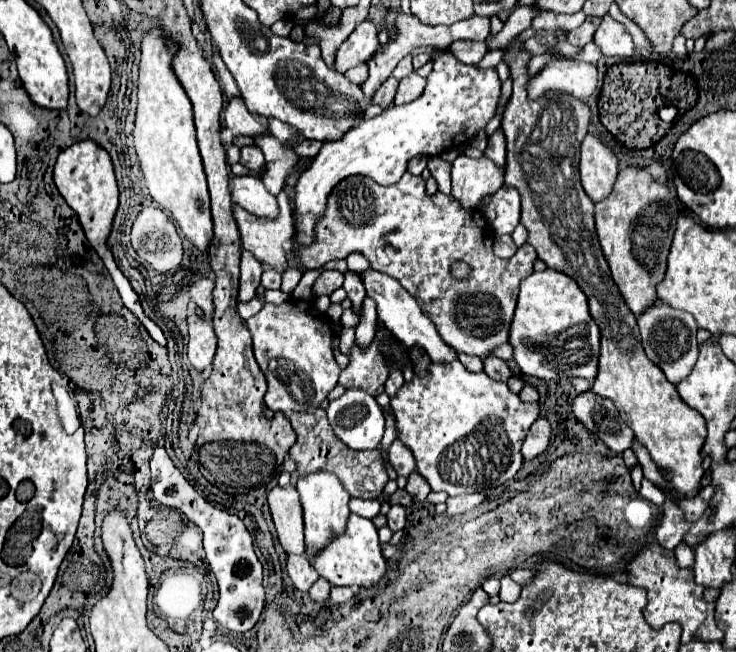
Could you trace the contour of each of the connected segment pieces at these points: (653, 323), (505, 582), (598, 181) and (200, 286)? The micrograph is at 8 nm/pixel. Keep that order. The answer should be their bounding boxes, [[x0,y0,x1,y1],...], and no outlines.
[[639,305,699,383],[499,575,521,603],[581,133,617,203],[189,277,215,317]]

